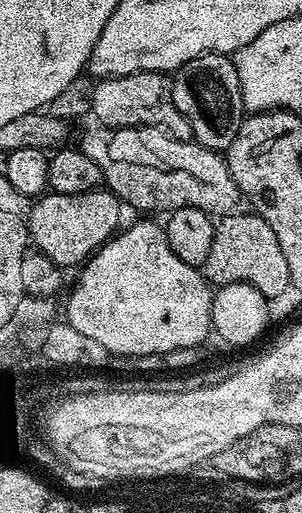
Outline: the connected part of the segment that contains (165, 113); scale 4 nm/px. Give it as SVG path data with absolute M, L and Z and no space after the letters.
M159 70L99 79L93 88L90 114L101 126L158 126L179 142L193 141L191 124L174 104L169 75Z

